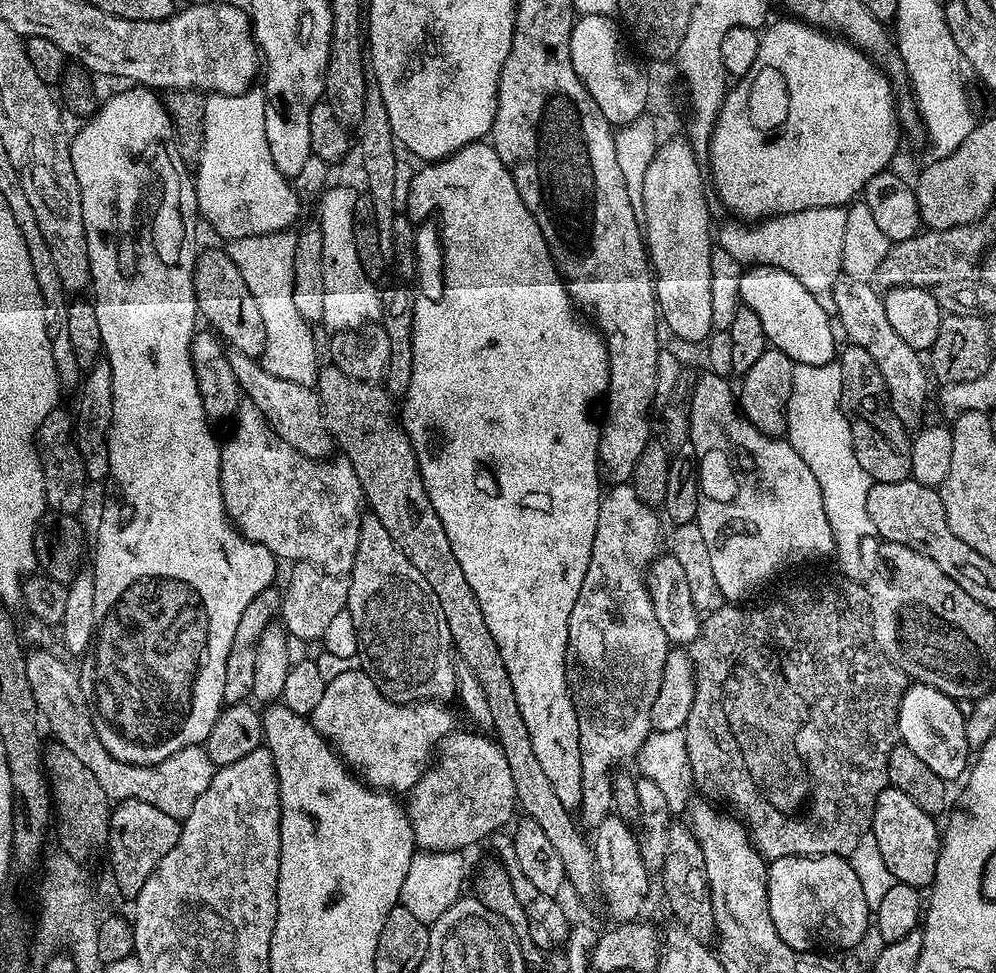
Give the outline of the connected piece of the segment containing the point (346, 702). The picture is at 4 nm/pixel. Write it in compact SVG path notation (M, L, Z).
M356 666L325 683L322 698L318 706L314 706L310 719L318 734L327 738L336 753L344 759L345 764L369 788L391 790L396 794L407 794L412 791L412 787L428 771L430 761L437 755L438 749L451 737L457 727L448 706L435 700L421 700L415 704L396 704L390 698L383 696L378 686L374 686L367 672Z

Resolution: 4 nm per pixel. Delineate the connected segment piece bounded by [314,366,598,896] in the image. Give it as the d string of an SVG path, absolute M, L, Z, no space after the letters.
M335 366L321 367L316 377L315 389L320 394L320 404L324 408L324 417L328 423L328 428L332 431L332 439L342 451L343 459L349 460L352 464L354 474L358 474L360 479L360 488L364 491L364 499L367 507L370 509L371 515L378 518L378 522L382 522L382 526L386 526L386 530L390 530L390 538L394 538L394 542L398 546L398 550L402 550L402 554L406 554L406 558L414 566L414 570L418 570L418 574L422 574L422 578L426 578L426 582L430 582L430 590L434 590L434 594L438 598L438 606L442 606L442 614L446 618L446 626L450 630L450 638L455 655L458 657L459 663L463 667L470 669L474 674L474 678L478 678L478 682L482 686L482 691L486 693L486 703L490 706L490 715L494 718L494 739L499 744L502 754L506 754L506 762L510 765L510 778L514 778L514 790L516 791L516 802L519 811L523 813L527 819L538 822L538 826L545 831L544 840L553 843L554 850L558 850L558 858L562 858L562 866L564 867L564 875L567 883L572 884L572 888L580 896L597 895L598 881L596 878L596 854L591 843L584 841L582 833L576 829L577 821L574 819L573 813L566 806L562 806L562 801L559 800L558 794L554 794L553 787L550 786L550 781L546 779L546 770L538 763L537 756L534 755L534 745L530 743L530 730L526 730L526 722L522 719L522 710L518 710L518 698L514 698L514 686L510 686L510 674L506 670L506 662L502 662L502 654L498 650L498 642L494 642L494 638L490 634L490 626L486 626L486 618L482 618L482 606L478 606L478 598L474 598L474 590L470 590L470 582L466 582L466 574L462 574L462 566L458 566L458 558L454 558L454 554L450 550L450 538L446 538L446 530L442 530L442 522L438 518L438 514L434 510L434 506L430 502L430 498L424 489L424 483L420 477L420 467L416 461L414 450L410 446L410 438L406 434L403 424L400 422L398 408L393 397L389 396L383 387L377 386L375 383L367 380L355 380L346 374L342 374L342 370L338 370Z

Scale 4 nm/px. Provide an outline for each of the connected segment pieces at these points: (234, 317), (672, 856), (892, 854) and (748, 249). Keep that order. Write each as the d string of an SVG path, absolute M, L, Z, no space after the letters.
M208 248L196 257L192 275L196 291L196 306L201 317L208 319L207 327L215 332L228 348L247 356L263 357L266 346L266 322L262 322L262 310L242 278L242 270L221 248Z
M673 823L667 834L667 854L660 872L664 884L664 894L673 914L680 920L679 927L685 928L698 942L711 945L716 935L712 892L706 875L706 862L702 848L695 833L679 824Z
M886 787L878 794L878 802L874 802L874 818L870 835L878 842L878 850L894 874L896 883L905 884L917 890L924 890L936 877L938 854L942 843L942 832L937 821L922 806L918 806L902 790Z
M815 208L798 210L794 214L774 216L763 223L749 226L739 219L729 219L729 224L718 232L718 247L726 250L741 266L765 264L786 270L817 294L831 293L843 273L843 247L845 245L848 208Z

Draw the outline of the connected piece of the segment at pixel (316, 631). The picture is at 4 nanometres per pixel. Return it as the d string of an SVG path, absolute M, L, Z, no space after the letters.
M296 562L291 565L288 589L285 587L280 602L279 619L289 636L315 642L328 632L328 627L339 618L348 606L348 582L339 576L323 572L311 562Z

